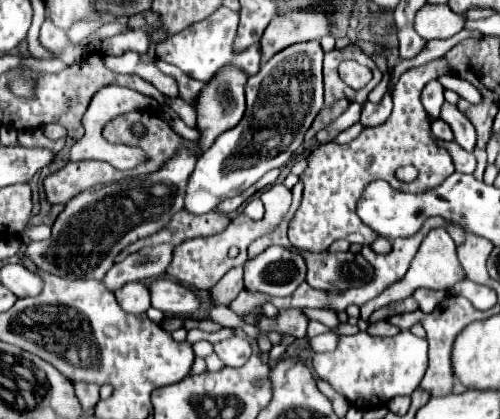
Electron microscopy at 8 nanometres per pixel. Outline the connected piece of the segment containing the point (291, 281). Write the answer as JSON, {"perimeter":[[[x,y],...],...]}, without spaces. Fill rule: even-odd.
{"perimeter":[[[281,245],[267,247],[261,255],[245,263],[245,287],[271,297],[291,295],[305,281],[305,275],[307,265],[301,253]]]}

